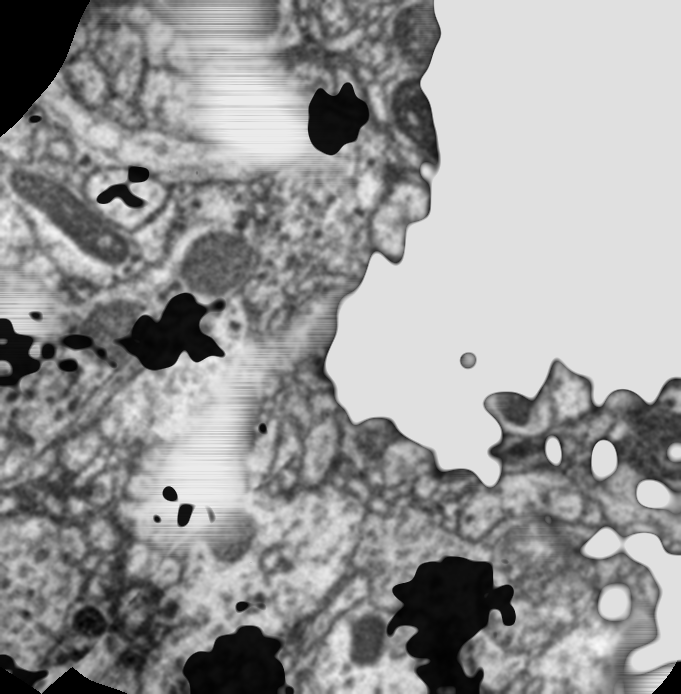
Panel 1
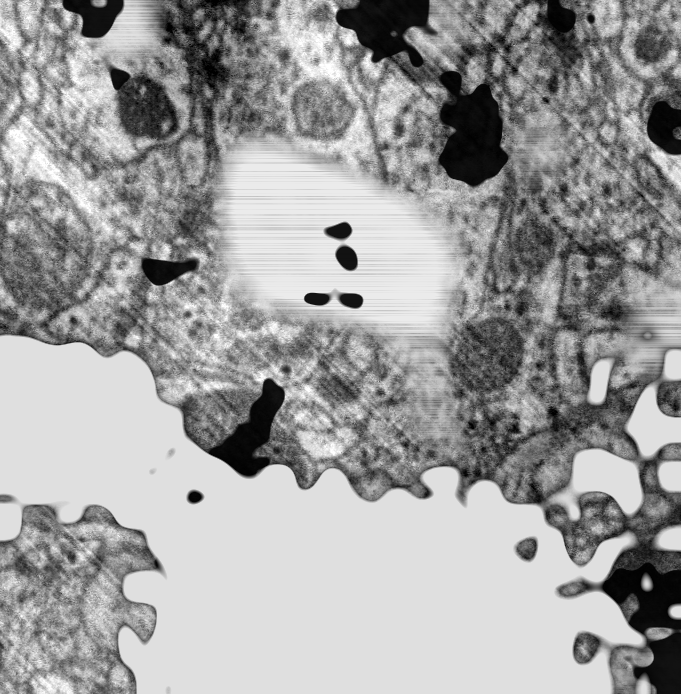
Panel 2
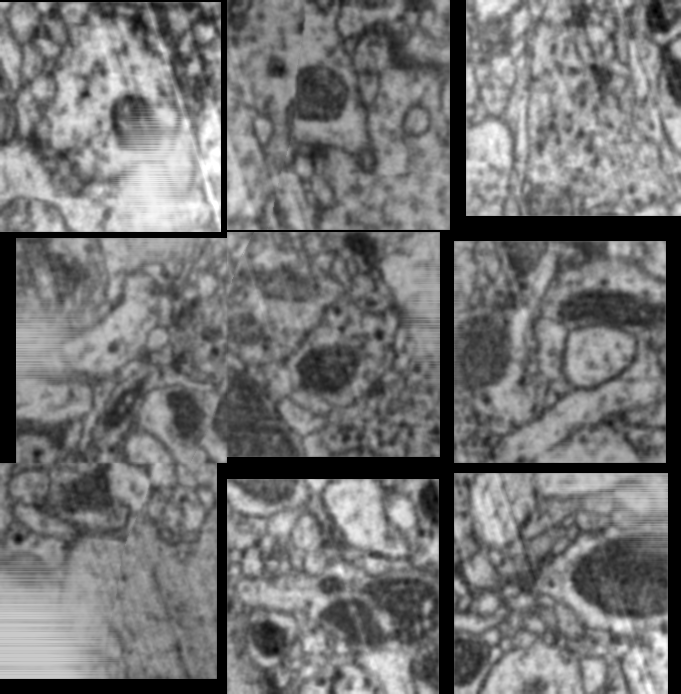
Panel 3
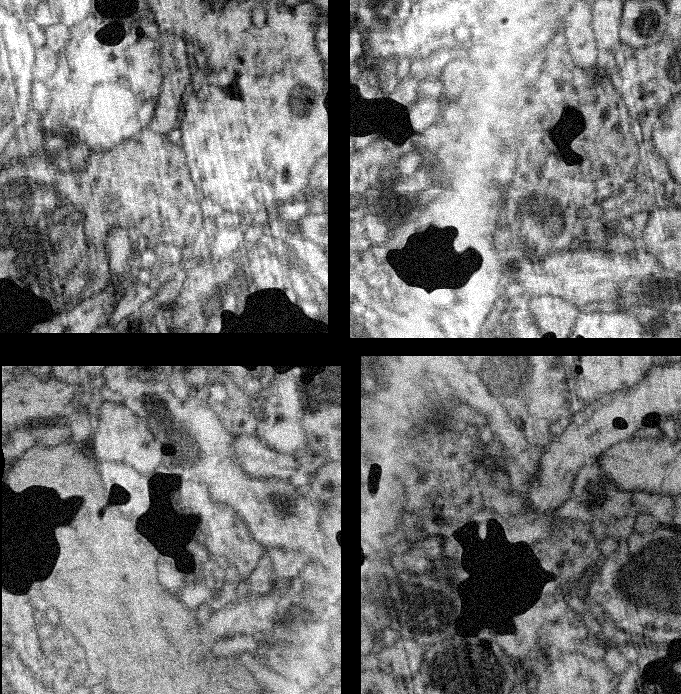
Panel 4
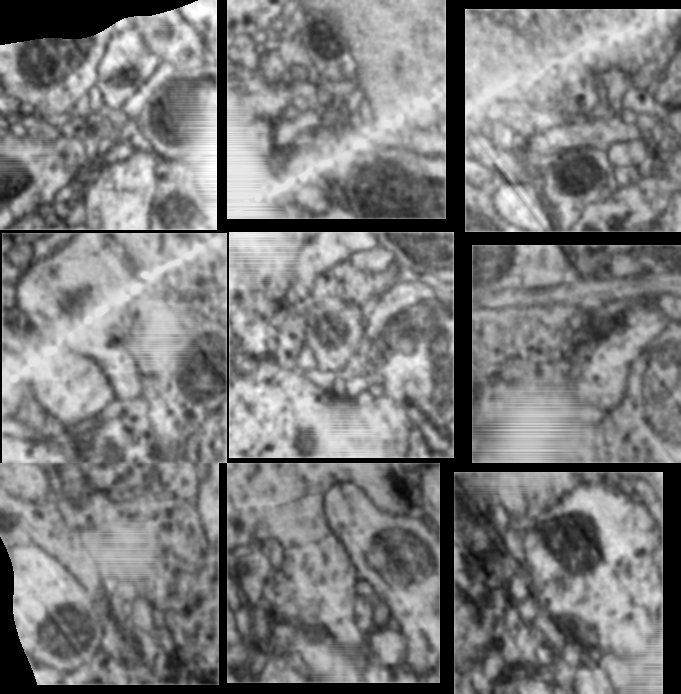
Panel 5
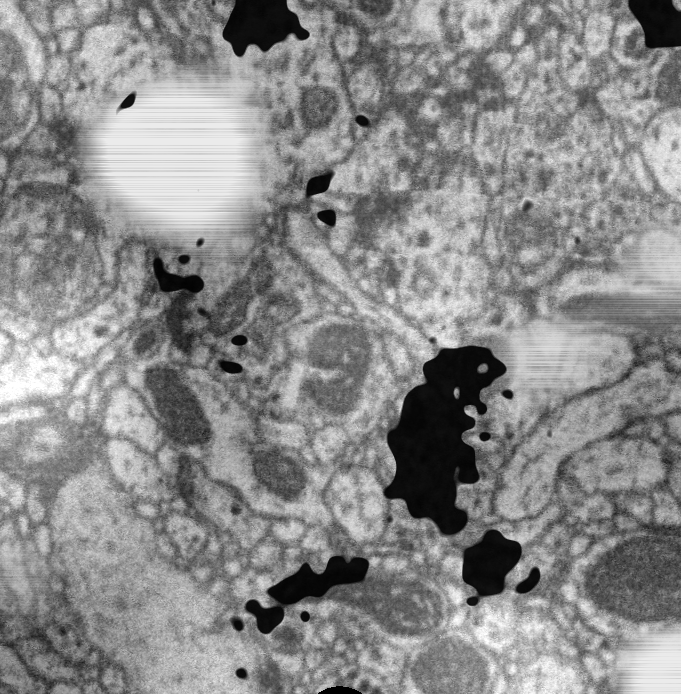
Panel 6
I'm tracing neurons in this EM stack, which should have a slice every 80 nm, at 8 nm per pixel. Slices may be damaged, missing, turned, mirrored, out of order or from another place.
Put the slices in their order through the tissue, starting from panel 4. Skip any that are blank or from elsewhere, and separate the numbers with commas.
4, 6, 1, 3, 2, 5

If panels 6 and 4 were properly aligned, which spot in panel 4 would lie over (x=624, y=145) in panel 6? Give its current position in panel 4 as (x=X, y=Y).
(x=636, y=126)

